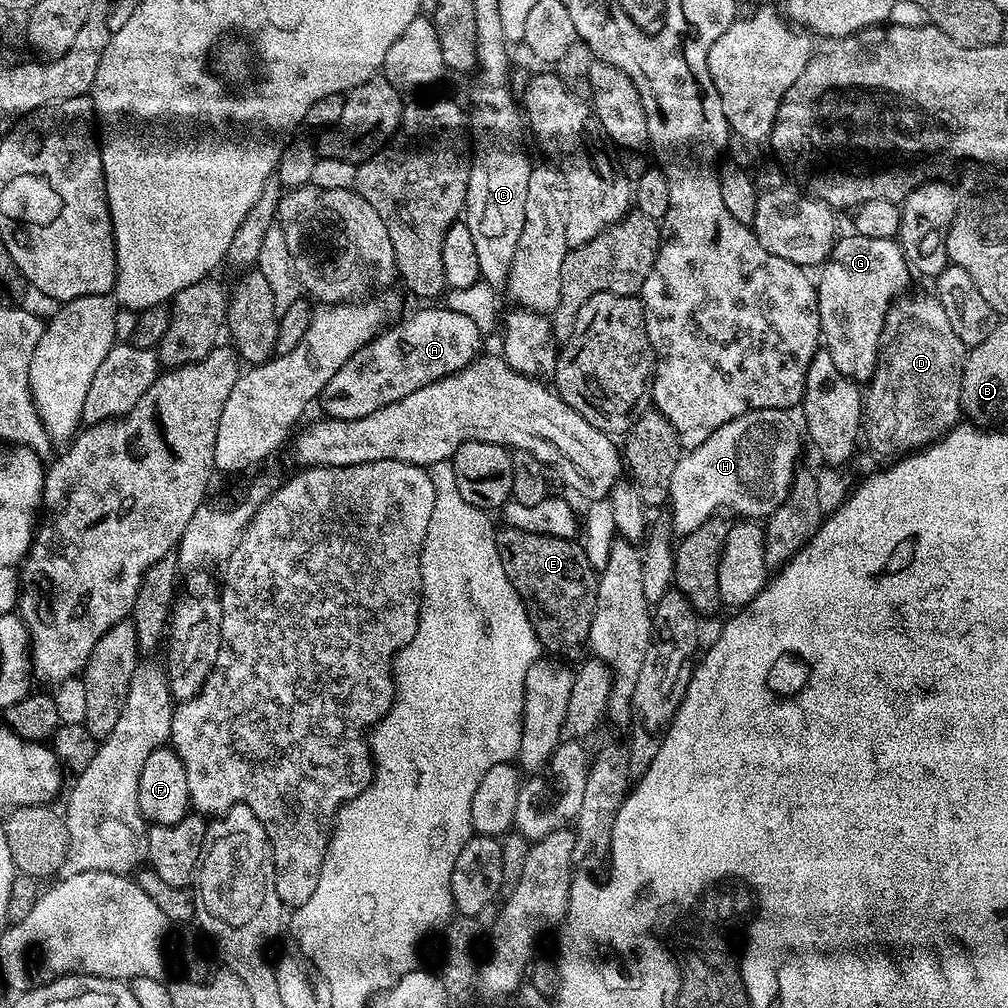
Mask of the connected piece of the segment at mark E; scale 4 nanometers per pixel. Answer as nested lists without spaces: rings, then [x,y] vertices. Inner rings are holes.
[[[504,526],[496,533],[496,545],[502,570],[506,570],[506,578],[510,578],[524,599],[541,649],[557,658],[583,657],[596,609],[598,579],[597,569],[586,558],[583,543]]]

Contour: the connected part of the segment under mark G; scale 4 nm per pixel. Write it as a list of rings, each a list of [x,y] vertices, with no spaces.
[[[855,234],[841,235],[832,247],[832,255],[819,269],[820,280],[815,281],[820,315],[820,335],[823,347],[834,358],[834,366],[857,382],[871,380],[880,349],[880,330],[886,322],[888,307],[905,291],[904,279],[910,273],[910,265],[904,252],[895,239],[866,238]]]

